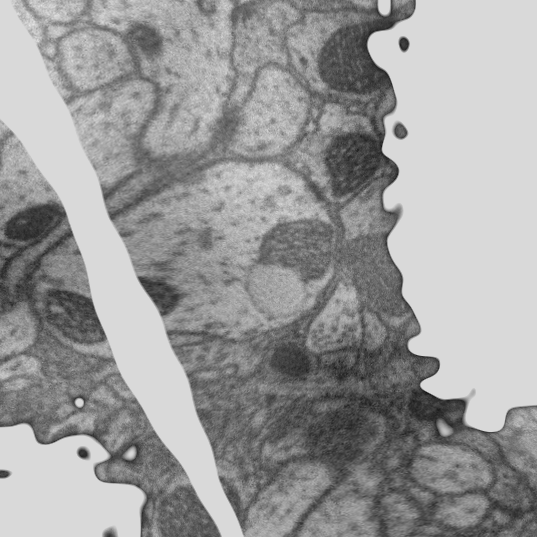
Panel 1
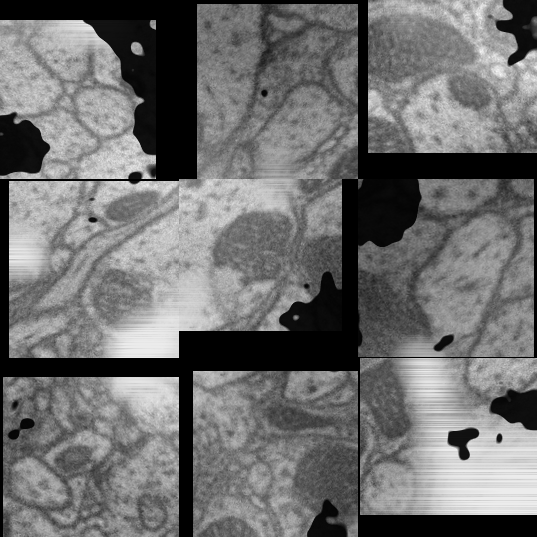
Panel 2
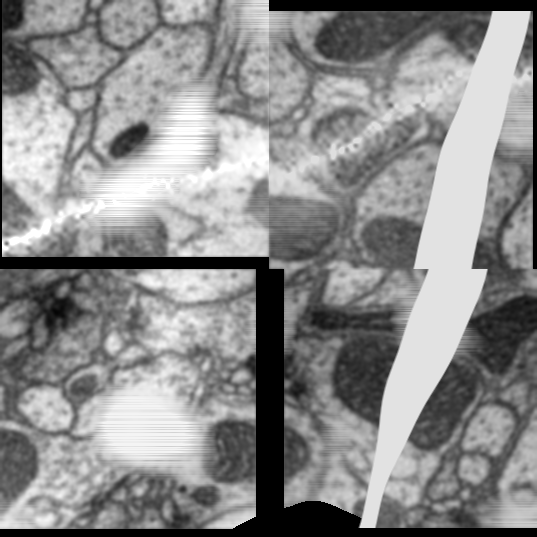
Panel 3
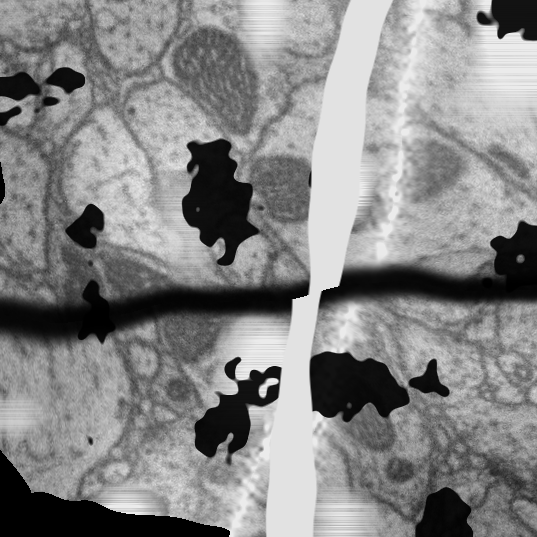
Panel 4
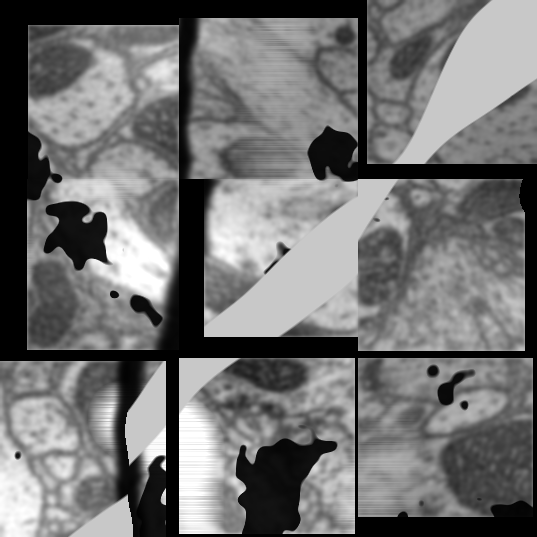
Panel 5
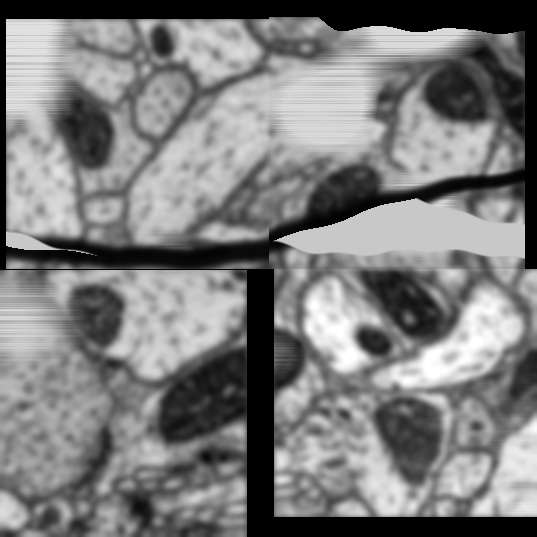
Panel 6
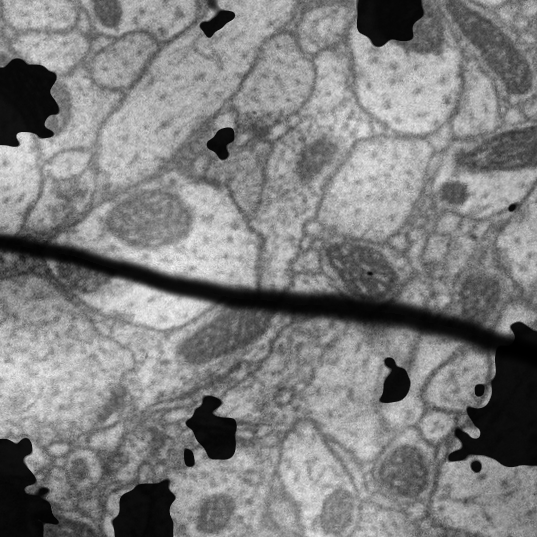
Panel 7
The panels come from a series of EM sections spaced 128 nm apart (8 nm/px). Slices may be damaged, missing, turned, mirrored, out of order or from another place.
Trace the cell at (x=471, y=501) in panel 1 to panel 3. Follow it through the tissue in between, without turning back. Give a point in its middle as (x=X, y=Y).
(x=474, y=470)

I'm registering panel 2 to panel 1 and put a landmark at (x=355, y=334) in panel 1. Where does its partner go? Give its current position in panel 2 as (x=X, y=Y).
(x=346, y=392)

